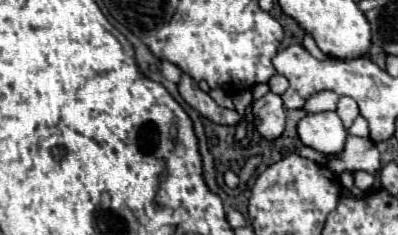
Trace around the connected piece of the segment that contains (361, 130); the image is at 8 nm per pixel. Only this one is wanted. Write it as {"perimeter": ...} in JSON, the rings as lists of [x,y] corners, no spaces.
{"perimeter":[[[358,116],[356,120],[354,120],[354,124],[350,126],[350,130],[348,130],[352,136],[362,136],[362,138],[366,138],[368,136],[368,122],[366,122],[366,118],[364,116]]]}

